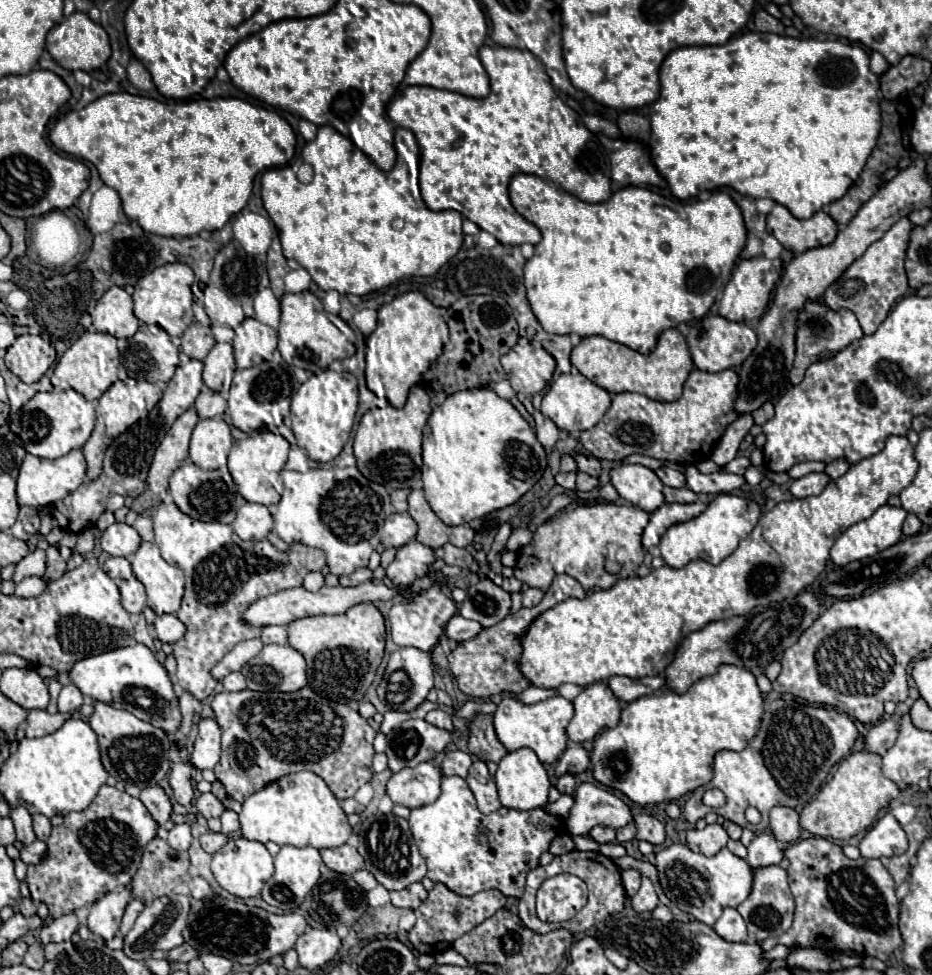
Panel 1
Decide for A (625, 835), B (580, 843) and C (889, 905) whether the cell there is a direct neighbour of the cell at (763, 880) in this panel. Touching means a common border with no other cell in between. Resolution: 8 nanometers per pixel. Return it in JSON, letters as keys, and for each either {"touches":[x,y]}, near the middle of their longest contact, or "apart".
{"A":"apart","B":"apart","C":{"touches":[793,912]}}

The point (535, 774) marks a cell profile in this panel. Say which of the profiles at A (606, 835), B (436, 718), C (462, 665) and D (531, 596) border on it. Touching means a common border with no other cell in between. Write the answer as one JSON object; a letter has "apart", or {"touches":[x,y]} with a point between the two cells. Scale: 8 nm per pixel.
{"A":"apart","B":"apart","C":"apart","D":"apart"}

